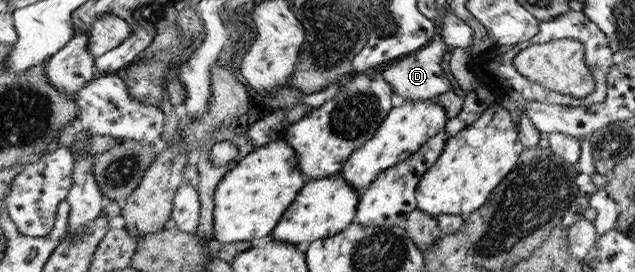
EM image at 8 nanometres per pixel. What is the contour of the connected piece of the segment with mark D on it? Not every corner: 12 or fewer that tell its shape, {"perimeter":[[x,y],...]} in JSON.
{"perimeter":[[438,38],[384,68],[404,102],[452,89]]}

